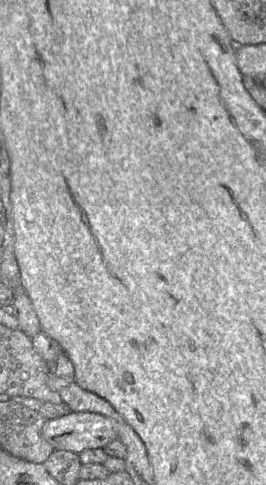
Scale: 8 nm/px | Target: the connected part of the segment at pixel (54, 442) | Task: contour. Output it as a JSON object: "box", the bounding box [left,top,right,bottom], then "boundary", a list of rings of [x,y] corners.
{"box":[42,412,118,454],"boundary":[[[70,412],[47,420],[42,434],[54,450],[67,450],[76,454],[87,449],[103,448],[118,438],[114,422],[93,412]]]}

